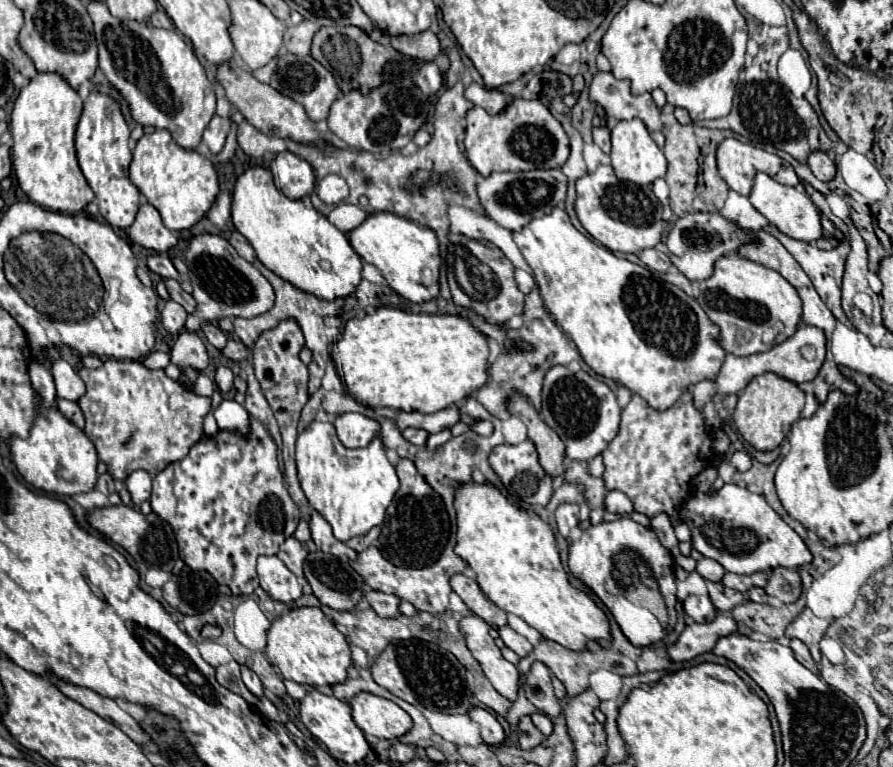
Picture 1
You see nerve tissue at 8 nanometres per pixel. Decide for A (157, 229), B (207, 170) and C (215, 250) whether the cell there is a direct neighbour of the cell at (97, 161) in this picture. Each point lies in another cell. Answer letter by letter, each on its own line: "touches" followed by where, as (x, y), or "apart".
A: touches (135, 215)
B: touches (129, 176)
C: apart

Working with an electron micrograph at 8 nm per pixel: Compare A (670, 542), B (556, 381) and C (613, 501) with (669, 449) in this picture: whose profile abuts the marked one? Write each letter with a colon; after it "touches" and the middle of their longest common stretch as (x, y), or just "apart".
A: touches (666, 513)
B: touches (616, 434)
C: touches (625, 496)

